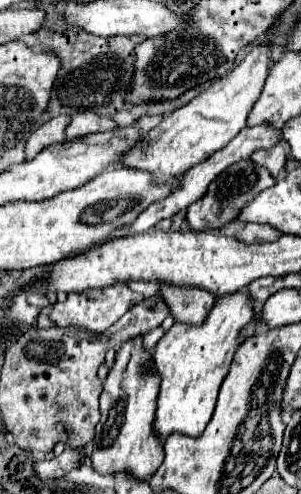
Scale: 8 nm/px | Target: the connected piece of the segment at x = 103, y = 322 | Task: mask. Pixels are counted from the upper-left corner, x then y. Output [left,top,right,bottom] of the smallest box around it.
[50,284,144,330]

